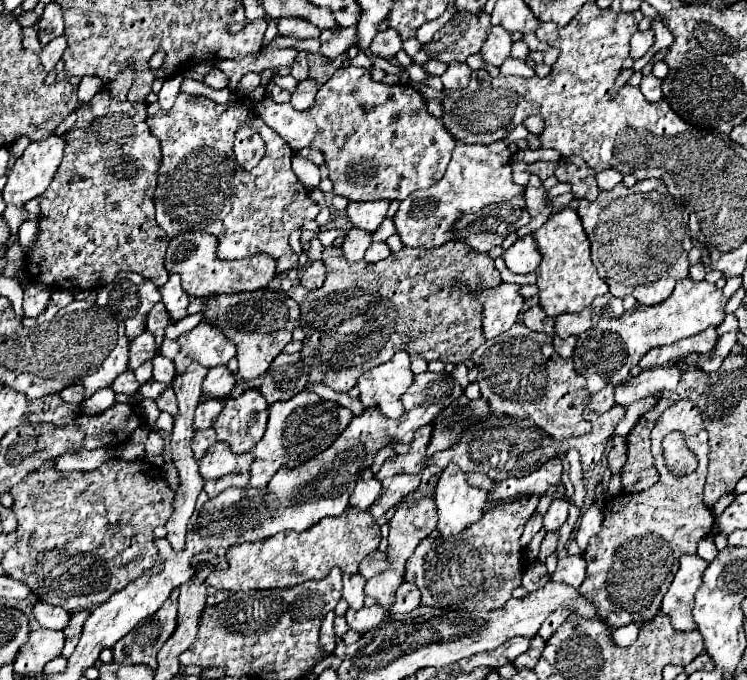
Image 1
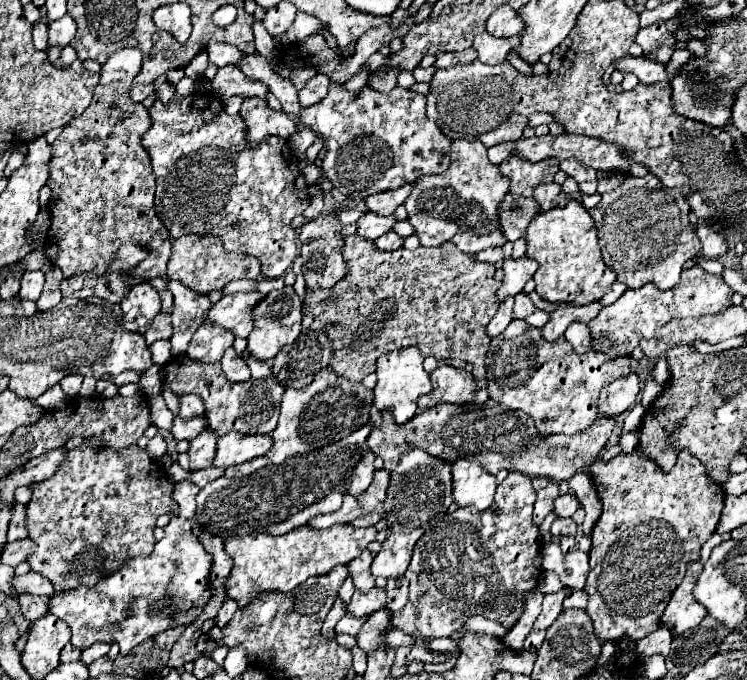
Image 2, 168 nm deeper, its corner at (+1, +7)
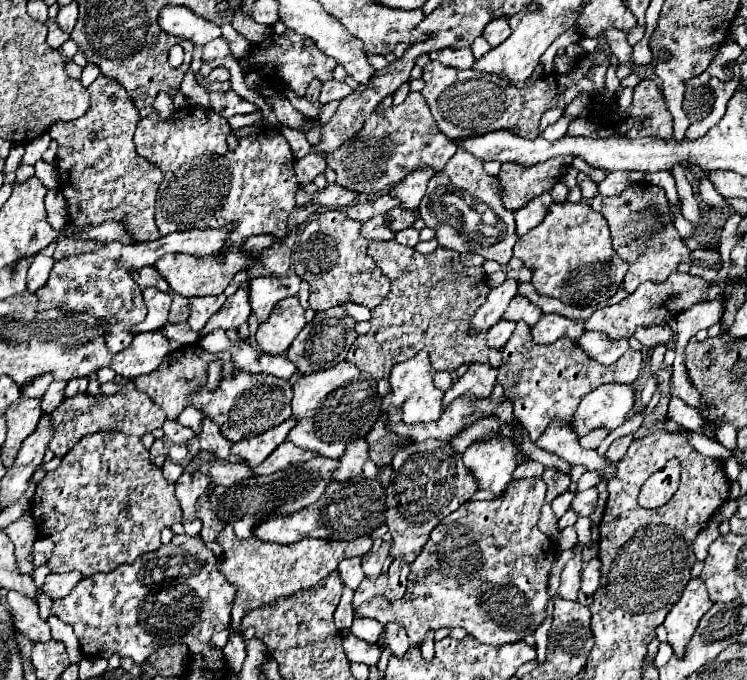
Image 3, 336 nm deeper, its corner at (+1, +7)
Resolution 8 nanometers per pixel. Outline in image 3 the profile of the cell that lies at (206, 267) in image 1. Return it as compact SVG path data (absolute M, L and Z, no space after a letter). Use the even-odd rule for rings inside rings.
M226 252L226 262L220 264L218 256L206 256L206 258L196 258L196 256L186 256L186 254L166 254L162 256L154 268L160 272L160 276L170 284L170 290L192 298L192 296L210 296L210 294L222 294L224 288L232 282L234 274L240 270L250 270L256 264L256 260L244 252Z

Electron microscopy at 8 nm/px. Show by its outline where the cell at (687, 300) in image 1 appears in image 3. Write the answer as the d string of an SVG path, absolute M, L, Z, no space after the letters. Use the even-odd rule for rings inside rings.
M674 272L666 282L662 284L654 284L654 282L644 282L636 288L636 292L632 292L628 298L624 298L618 304L612 306L602 306L598 308L588 320L586 320L586 330L596 330L596 332L604 332L610 338L632 338L634 330L638 326L656 326L656 324L664 324L666 320L670 320L676 312L684 312L688 310L692 304L698 302L706 302L706 300L720 300L722 298L722 288L730 284L730 280L724 280L720 284L710 286L704 278L696 278L690 274L680 274Z

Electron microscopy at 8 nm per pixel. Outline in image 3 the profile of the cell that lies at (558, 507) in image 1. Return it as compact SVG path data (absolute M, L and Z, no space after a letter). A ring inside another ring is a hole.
M590 488L584 492L576 492L572 500L572 508L578 516L590 516L596 510L596 502L598 502L598 490Z

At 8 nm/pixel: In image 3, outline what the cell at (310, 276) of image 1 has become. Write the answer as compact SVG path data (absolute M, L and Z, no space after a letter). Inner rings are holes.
M342 210L316 214L298 234L292 262L296 274L310 284L310 308L316 312L332 306L354 302L366 308L378 306L390 294L390 280L376 266L372 256L366 254L368 240L360 234L362 224L348 218Z

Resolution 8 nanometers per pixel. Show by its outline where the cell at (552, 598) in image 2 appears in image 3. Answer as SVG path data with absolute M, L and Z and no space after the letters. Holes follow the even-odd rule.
M578 552L574 558L568 560L568 564L566 564L564 572L562 572L562 584L558 588L558 594L562 598L576 600L576 594L578 594L578 588L580 588L582 568L584 568L584 562L582 562L582 554Z

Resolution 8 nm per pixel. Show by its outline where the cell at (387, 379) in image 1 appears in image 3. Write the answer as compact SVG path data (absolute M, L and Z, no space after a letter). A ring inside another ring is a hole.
M418 352L414 358L398 364L398 366L394 366L394 372L390 376L392 394L388 394L388 396L382 398L384 412L398 412L398 410L402 410L404 412L402 420L406 420L406 424L436 422L442 416L442 412L444 412L442 410L444 392L434 386L434 374L436 374L436 370L432 368L426 352Z

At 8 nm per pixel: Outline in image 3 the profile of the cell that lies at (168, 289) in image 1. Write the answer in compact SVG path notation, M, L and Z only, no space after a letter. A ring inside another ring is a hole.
M220 294L220 296L204 296L204 298L194 298L190 300L190 318L188 318L188 324L192 330L200 332L206 322L210 320L212 314L216 314L226 302L226 296Z

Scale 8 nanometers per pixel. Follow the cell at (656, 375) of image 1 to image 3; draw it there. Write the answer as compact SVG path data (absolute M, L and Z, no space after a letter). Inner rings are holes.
M604 384L580 402L570 424L578 438L594 428L614 430L628 418L632 406L634 390L630 384Z

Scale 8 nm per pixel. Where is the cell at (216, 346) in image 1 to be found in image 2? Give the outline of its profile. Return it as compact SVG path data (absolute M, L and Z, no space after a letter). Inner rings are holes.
M258 292L222 296L216 304L212 304L206 320L210 324L226 328L234 336L246 338L252 330L250 308L254 308L254 304L258 304L260 298L262 298L262 294L258 294Z

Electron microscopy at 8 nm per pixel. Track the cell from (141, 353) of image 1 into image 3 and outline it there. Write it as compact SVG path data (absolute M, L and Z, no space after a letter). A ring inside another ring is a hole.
M174 296L168 322L174 322L174 324L186 322L186 320L188 320L188 312L190 312L190 302L188 302L188 298L184 298L184 296Z

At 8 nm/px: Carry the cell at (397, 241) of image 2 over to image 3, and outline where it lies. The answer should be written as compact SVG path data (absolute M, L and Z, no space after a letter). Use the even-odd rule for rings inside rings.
M408 228L408 230L402 230L402 232L398 232L398 234L396 234L396 242L400 242L400 244L404 244L404 246L414 248L414 246L418 244L418 236L420 236L420 232L418 232L418 230Z

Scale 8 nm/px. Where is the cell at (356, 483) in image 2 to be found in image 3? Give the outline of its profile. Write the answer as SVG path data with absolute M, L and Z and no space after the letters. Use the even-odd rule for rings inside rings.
M364 438L350 442L338 460L340 460L340 464L334 470L334 480L344 482L344 480L360 476L362 464L368 460L368 442Z

